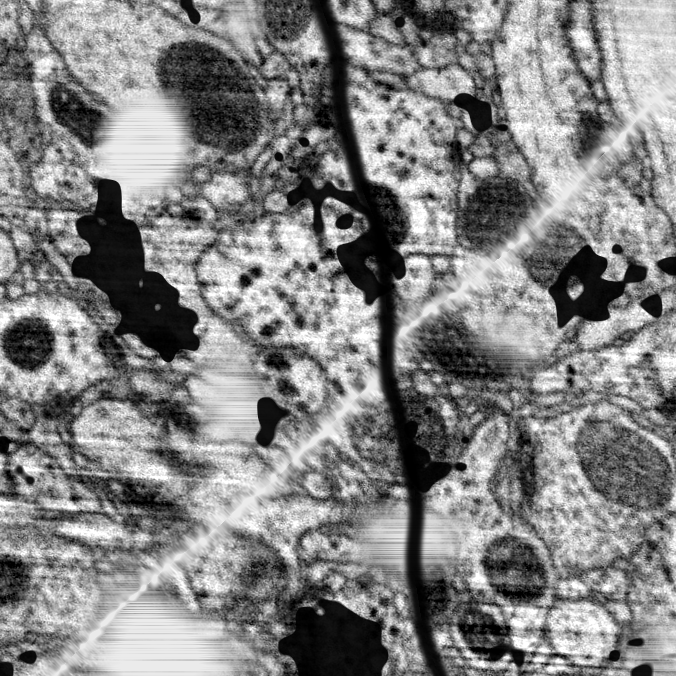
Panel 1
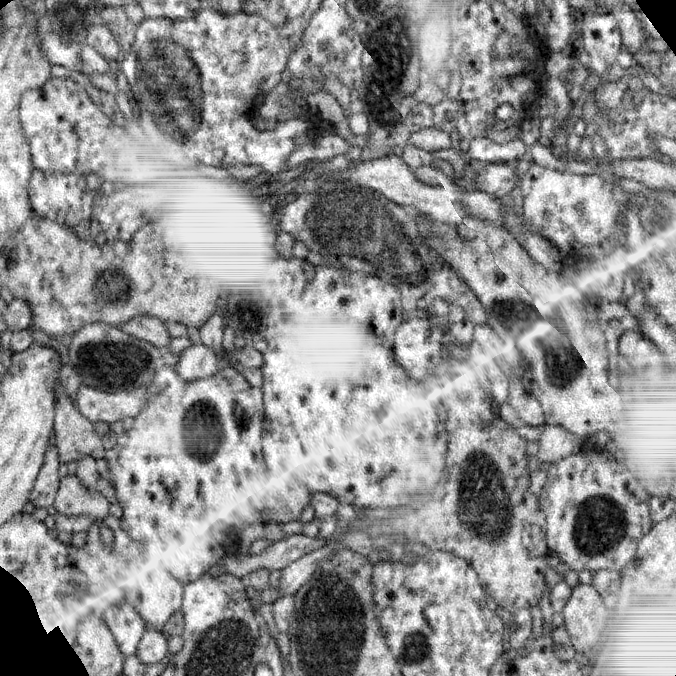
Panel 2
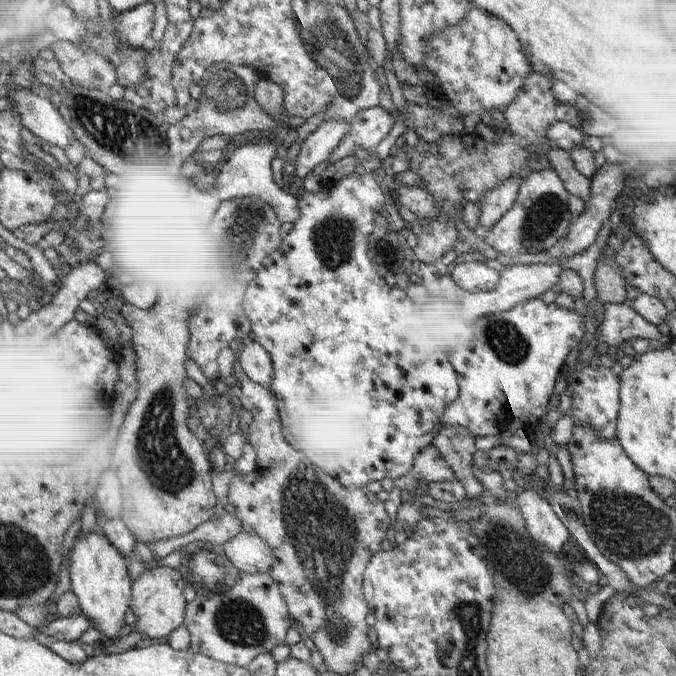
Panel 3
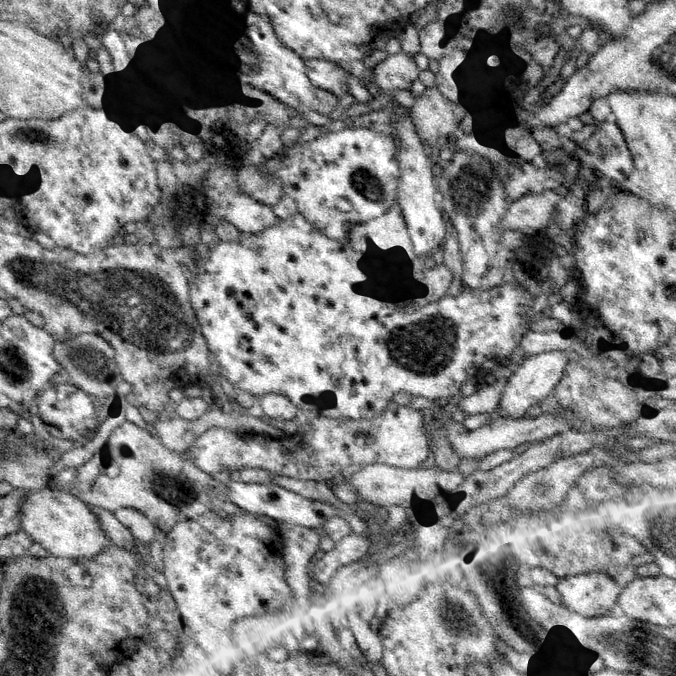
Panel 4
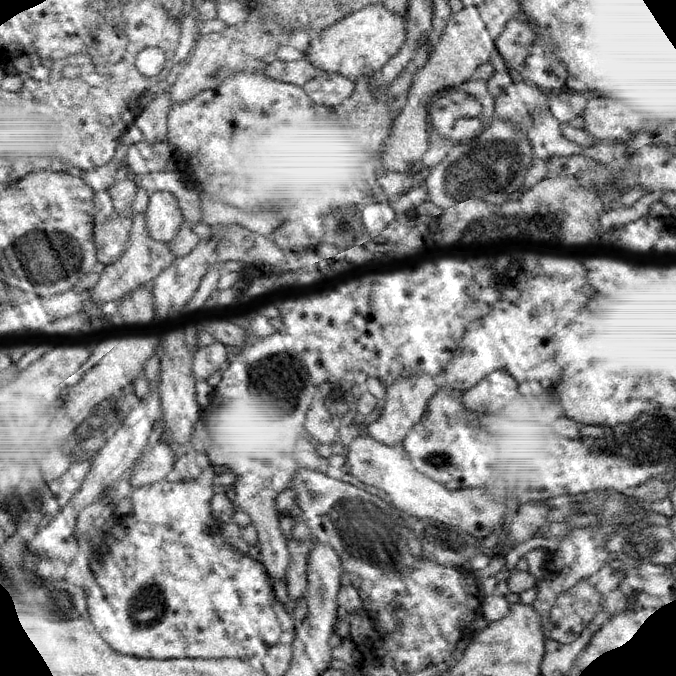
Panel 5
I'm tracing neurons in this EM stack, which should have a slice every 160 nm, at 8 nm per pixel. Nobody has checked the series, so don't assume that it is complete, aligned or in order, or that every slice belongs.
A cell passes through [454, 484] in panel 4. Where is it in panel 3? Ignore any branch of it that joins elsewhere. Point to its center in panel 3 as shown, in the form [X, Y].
[165, 479]

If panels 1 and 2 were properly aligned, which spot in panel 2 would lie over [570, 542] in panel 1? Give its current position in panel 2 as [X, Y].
[257, 43]

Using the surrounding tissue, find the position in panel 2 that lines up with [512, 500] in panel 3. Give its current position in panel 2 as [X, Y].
[304, 592]

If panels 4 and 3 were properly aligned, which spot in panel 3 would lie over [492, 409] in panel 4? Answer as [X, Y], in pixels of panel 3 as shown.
[292, 154]

